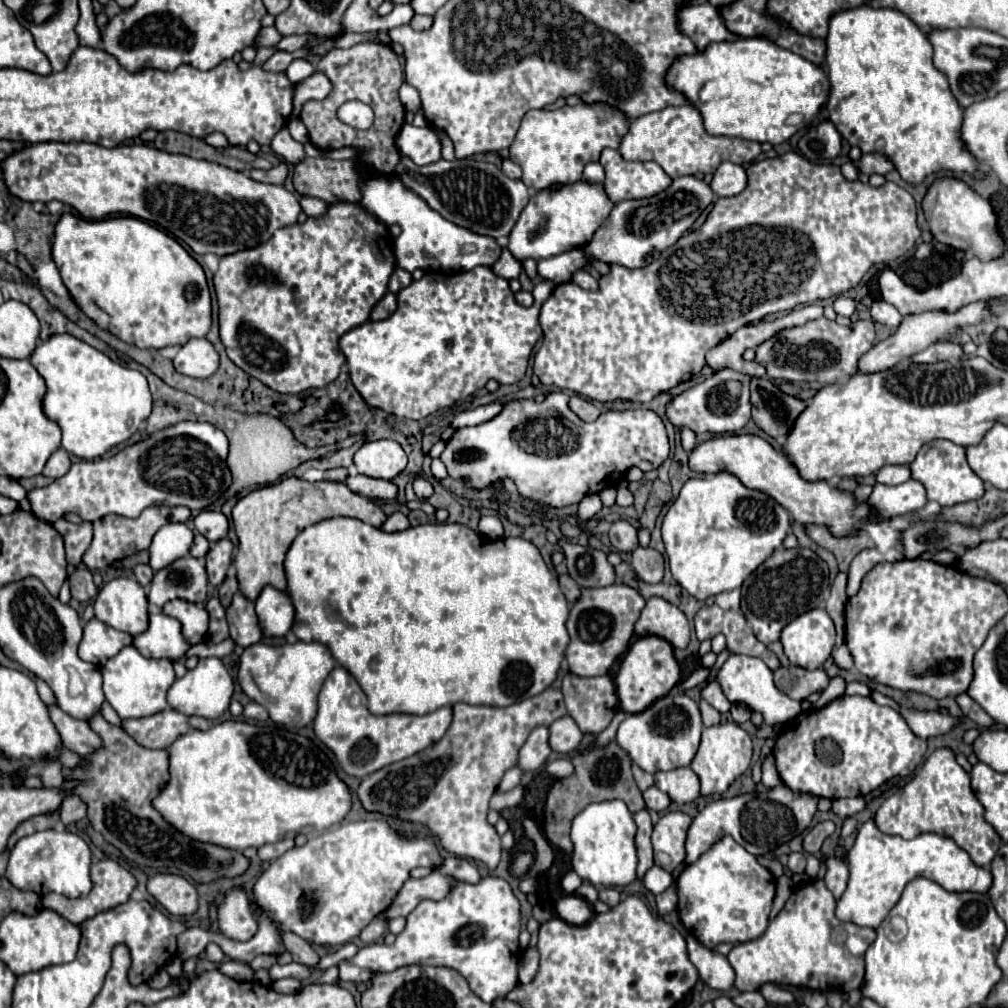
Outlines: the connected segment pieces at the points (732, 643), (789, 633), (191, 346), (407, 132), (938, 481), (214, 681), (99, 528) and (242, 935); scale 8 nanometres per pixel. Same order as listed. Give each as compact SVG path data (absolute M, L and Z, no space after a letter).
M711 604L711 606L703 606L695 614L693 624L695 624L695 634L699 642L713 640L717 634L723 634L727 638L729 654L755 656L755 658L761 658L771 670L779 668L777 656L755 638L743 614L735 610L723 610L717 604Z
M821 608L797 616L781 632L781 644L791 664L817 670L831 656L835 646L835 626Z
M191 338L173 358L177 372L191 378L209 378L219 368L219 354L207 338Z
M405 124L399 132L399 152L409 156L415 164L425 166L441 160L441 142L431 128Z
M939 440L939 446L923 446L911 464L911 478L919 480L927 490L927 500L935 500L941 506L955 506L961 502L979 500L985 494L983 480L969 468L965 448L955 446L949 440Z
M201 658L199 664L189 670L183 678L177 678L173 686L167 690L167 702L173 710L185 714L185 716L203 716L203 718L219 718L231 702L233 696L233 680L229 676L229 670L223 666L219 658Z
M151 506L151 508L145 508L139 518L123 518L123 516L117 516L117 514L107 514L107 516L93 522L95 534L93 534L91 546L83 554L83 564L89 570L101 570L101 568L109 566L117 560L123 560L123 558L127 558L135 552L149 550L151 540L161 526L165 526L169 522L187 522L189 518L191 518L191 510L185 508L185 506L175 506L175 508Z
M231 890L217 906L217 922L221 934L231 940L249 940L257 932L247 894L239 890Z

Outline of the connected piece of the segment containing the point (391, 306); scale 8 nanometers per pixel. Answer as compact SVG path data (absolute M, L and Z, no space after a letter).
M387 292L387 294L381 298L381 302L377 302L377 306L373 308L371 320L385 320L385 318L389 318L395 310L397 310L397 296L391 294L391 292Z

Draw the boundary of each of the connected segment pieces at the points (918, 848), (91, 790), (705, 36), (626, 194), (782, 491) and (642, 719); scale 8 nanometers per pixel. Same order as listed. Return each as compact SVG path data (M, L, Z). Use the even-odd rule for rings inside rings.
M867 820L859 830L857 830L857 838L855 844L846 858L848 869L851 874L861 874L861 876L849 876L849 884L845 894L841 896L841 900L837 902L837 918L841 922L851 922L857 926L869 926L869 928L877 928L883 918L891 912L891 908L899 902L899 896L905 888L905 884L917 876L925 876L933 882L937 882L939 886L943 886L949 892L987 892L993 884L991 872L973 864L969 854L959 848L953 838L947 836L939 836L939 834L919 834L917 838L905 840L900 836L885 836L883 832L879 832L879 828L875 826L875 820Z
M101 714L89 720L89 726L103 738L105 746L89 756L87 766L65 770L67 778L81 780L75 794L87 802L87 818L103 838L121 850L121 854L141 868L155 868L167 874L179 874L197 884L211 884L219 878L239 878L247 872L249 860L217 844L195 842L173 828L153 808L153 800L169 782L169 752L149 750L137 744L123 728L111 726Z
M709 2L681 6L677 10L677 28L681 30L681 34L689 36L695 42L697 50L701 50L701 52L711 42L723 42L723 40L737 40L739 38L737 34L733 34L725 26L723 16Z
M603 150L601 166L605 168L605 194L613 204L623 200L651 198L665 190L671 178L657 162L627 162L617 150Z
M743 434L743 436L715 436L703 444L699 444L689 454L689 468L701 474L717 474L731 472L735 474L747 488L769 494L777 500L797 524L823 524L835 538L855 536L865 522L879 522L881 518L873 516L873 508L867 502L857 502L851 492L843 492L831 488L825 480L807 482L799 476L795 464L781 452L777 452L769 442L759 436Z
M669 692L667 696L659 698L653 706L639 714L629 714L625 722L621 722L617 730L617 744L629 752L631 760L641 766L645 772L659 772L659 770L673 770L689 766L701 738L703 722L699 714L699 706L683 692Z

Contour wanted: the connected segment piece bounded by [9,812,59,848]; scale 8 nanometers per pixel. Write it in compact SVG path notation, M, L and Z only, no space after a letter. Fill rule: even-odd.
M57 812L57 814L45 814L45 816L37 816L37 818L25 820L25 822L15 830L15 834L9 838L9 848L13 848L19 838L29 836L29 834L39 832L39 830L47 830L47 828L51 828L55 822L59 822L59 812Z

